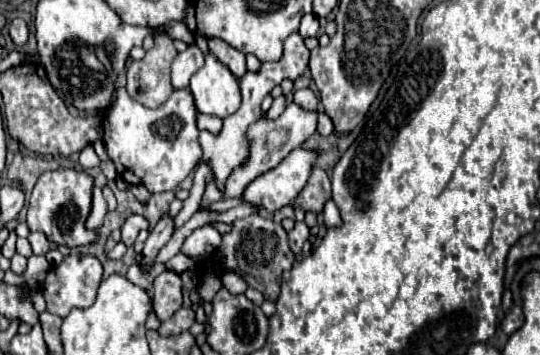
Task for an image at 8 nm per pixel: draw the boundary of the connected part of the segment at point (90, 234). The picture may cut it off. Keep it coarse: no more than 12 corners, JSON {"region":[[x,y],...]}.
{"region":[[44,172],[26,224],[56,246],[92,246],[94,178]]}

